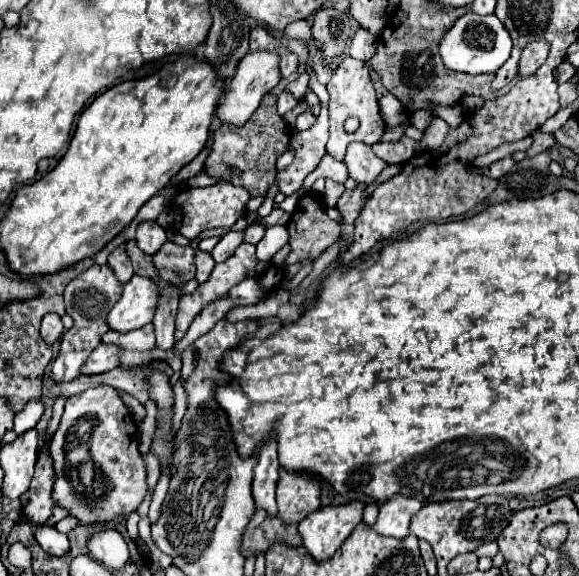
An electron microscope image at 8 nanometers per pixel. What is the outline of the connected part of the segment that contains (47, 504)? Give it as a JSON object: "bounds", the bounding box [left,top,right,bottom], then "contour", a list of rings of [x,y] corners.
{"bounds":[19,448,67,528],"contour":[[[45,448],[39,452],[39,460],[35,464],[35,476],[33,476],[31,488],[19,498],[23,512],[27,516],[27,522],[33,524],[35,528],[55,526],[67,514],[67,510],[61,510],[51,498],[53,480],[55,480],[53,462],[51,462],[49,450]]]}

